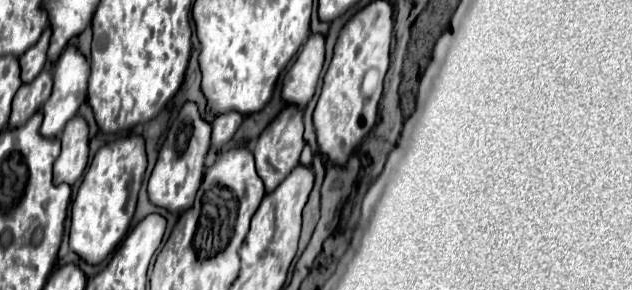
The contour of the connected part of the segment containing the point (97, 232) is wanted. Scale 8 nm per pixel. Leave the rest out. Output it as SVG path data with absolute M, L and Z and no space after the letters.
M141 136L117 138L95 154L89 164L71 210L69 246L87 264L101 264L123 242L137 206L137 194L147 168L145 140Z

